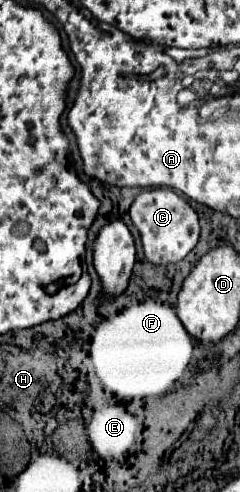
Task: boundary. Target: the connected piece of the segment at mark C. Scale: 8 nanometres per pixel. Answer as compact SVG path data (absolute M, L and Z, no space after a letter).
M155 188L145 190L137 194L137 198L131 204L131 220L135 228L141 234L141 244L145 256L153 264L173 264L183 260L199 242L199 216L197 212L187 204L185 198L179 194L167 190L167 188Z

